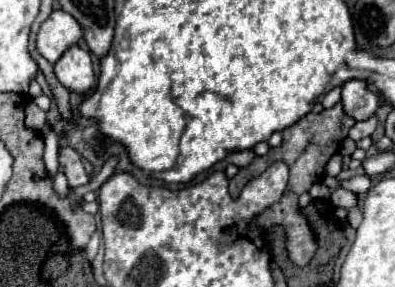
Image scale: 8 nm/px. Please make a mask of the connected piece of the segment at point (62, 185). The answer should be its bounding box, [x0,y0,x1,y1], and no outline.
[54,165,68,197]

